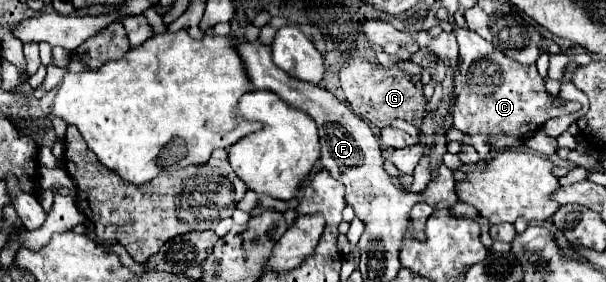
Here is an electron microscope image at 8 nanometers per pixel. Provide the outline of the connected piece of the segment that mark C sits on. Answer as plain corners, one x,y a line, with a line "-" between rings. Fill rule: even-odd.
454,26
460,46
460,64
454,80
454,104
452,120
454,128
474,136
474,134
508,134
508,136
530,136
540,130
542,124
554,116
566,116
578,112
582,106
578,102
552,104
550,94
544,90
544,80
536,66
522,66
516,60
504,56
496,46
486,42
482,36
468,28

